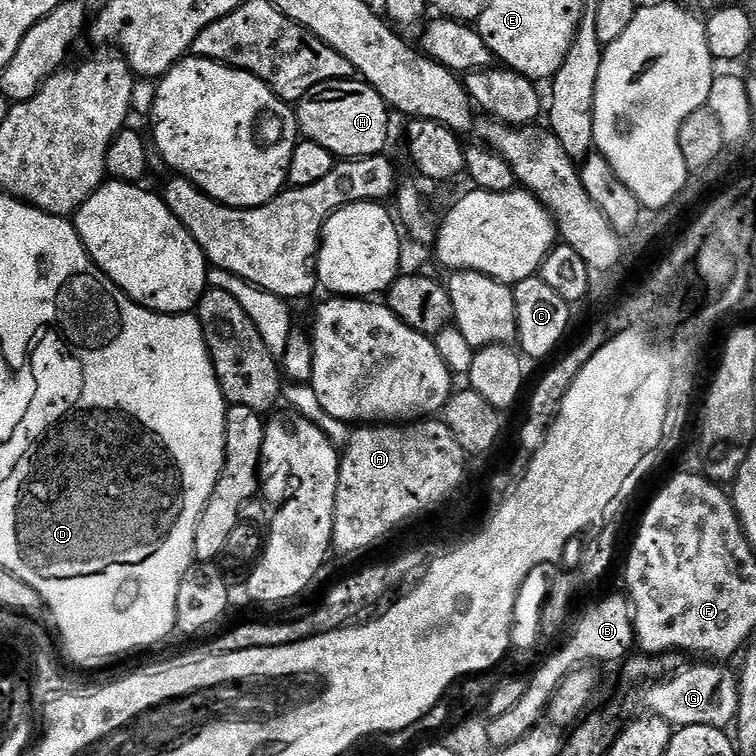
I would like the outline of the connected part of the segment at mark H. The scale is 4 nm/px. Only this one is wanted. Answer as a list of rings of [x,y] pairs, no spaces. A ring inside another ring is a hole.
[[[359,78],[327,80],[315,84],[295,105],[298,132],[305,140],[326,146],[330,154],[346,160],[378,156],[388,144],[389,104],[370,85]]]

